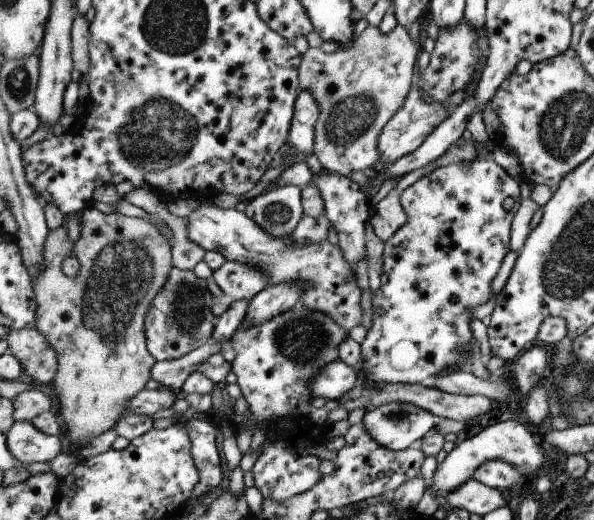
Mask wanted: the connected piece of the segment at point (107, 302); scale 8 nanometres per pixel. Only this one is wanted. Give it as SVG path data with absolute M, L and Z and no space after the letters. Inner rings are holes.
M87 206L85 210L76 214L69 214L65 218L65 224L57 230L50 230L47 234L47 240L45 240L45 246L43 246L43 272L39 276L33 276L34 289L37 301L37 327L39 332L47 338L49 346L57 352L57 360L59 360L59 368L57 368L57 374L53 378L53 385L49 389L58 399L59 412L64 419L65 426L67 428L67 438L71 444L80 444L87 442L89 444L94 438L97 438L100 434L109 430L115 430L118 422L128 412L131 401L138 397L147 386L147 382L151 380L151 370L157 364L158 360L151 354L151 351L147 348L147 333L146 333L146 318L150 312L151 306L154 304L155 296L165 288L167 280L169 280L171 269L174 268L174 249L171 241L167 241L167 238L161 234L161 230L157 226L153 226L152 222L147 222L143 218L129 217L120 214L119 212L104 214L91 206ZM71 218L77 218L81 222L81 238L74 243L69 238L69 230L67 230L67 224ZM69 256L77 256L81 264L81 272L79 276L71 278L63 272L63 262L65 258Z

